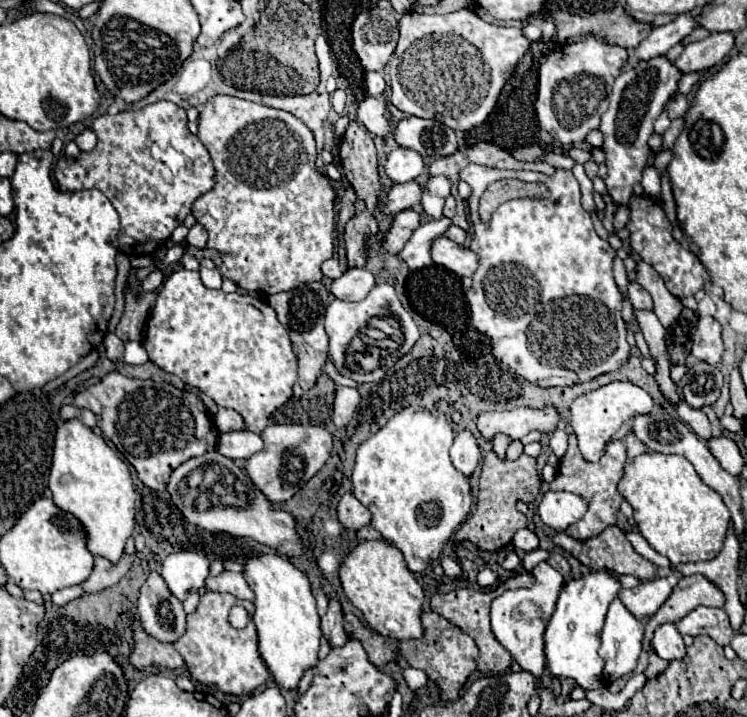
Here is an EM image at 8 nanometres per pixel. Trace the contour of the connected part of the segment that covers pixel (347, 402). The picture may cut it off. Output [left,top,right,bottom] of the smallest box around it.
[332,386,360,428]

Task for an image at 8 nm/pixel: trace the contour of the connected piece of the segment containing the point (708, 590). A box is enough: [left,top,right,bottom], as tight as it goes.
[636,574,724,674]

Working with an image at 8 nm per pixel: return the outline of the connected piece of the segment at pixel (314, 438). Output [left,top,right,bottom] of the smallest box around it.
[244,424,332,502]

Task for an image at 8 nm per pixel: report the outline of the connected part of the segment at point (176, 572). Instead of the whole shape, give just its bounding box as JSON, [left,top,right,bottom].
[160,550,208,600]

